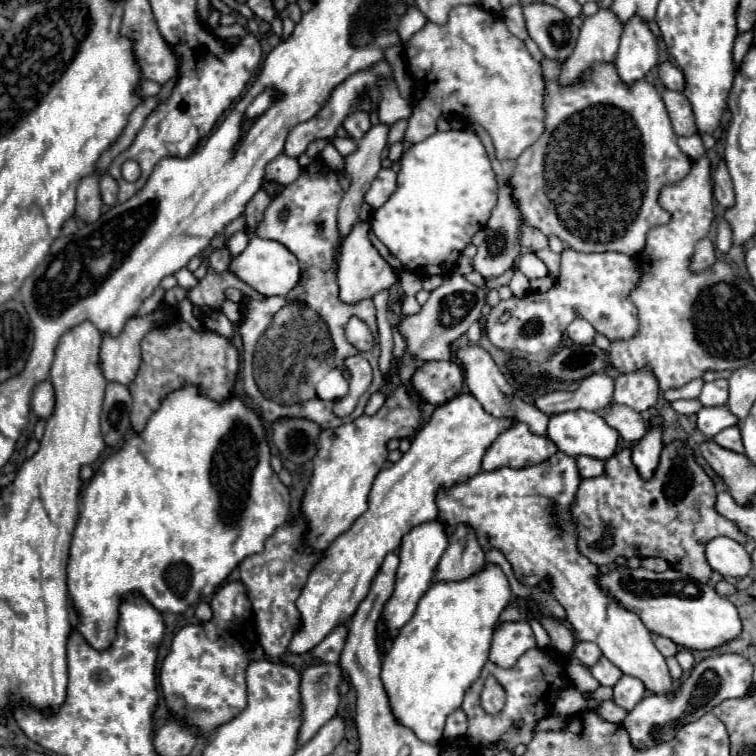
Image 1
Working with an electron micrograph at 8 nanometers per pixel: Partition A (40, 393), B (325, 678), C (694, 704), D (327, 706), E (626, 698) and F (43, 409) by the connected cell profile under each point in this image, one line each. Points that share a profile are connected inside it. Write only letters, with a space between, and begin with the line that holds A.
A F
B D
C
E

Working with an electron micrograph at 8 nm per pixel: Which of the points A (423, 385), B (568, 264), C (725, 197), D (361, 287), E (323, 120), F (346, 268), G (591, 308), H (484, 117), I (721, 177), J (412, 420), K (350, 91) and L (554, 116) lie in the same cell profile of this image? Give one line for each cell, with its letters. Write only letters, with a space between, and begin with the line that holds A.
A
B G
C I
D F
E K
H
J
L

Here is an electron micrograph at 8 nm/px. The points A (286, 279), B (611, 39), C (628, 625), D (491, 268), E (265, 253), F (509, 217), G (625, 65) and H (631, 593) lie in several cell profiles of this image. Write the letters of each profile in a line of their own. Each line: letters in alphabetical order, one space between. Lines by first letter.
A E
B
C
D F
G
H

